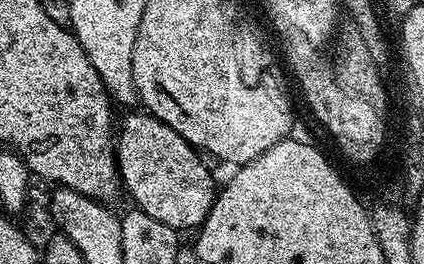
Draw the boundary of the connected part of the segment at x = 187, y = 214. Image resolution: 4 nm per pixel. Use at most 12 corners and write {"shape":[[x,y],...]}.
{"shape":[[130,110],[116,128],[133,207],[197,230],[214,208],[207,161],[172,126]]}

